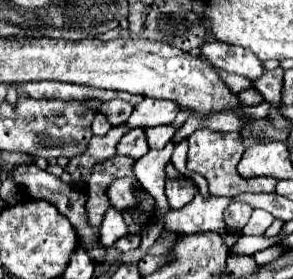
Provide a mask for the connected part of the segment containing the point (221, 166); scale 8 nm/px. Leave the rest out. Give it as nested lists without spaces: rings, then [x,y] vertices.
[[[197,129],[189,137],[189,153],[187,153],[187,169],[199,173],[209,183],[209,193],[273,193],[277,187],[275,177],[251,177],[245,179],[237,173],[237,163],[243,155],[241,133],[223,133],[211,129]]]

